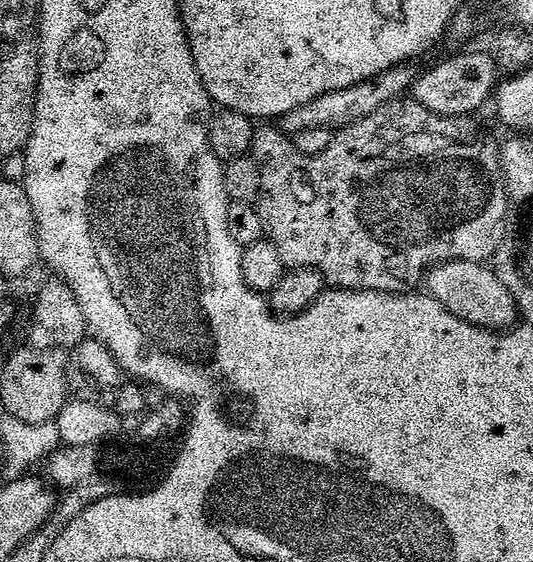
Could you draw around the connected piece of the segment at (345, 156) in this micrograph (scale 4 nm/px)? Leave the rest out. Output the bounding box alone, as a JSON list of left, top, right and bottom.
[251,100,508,294]

